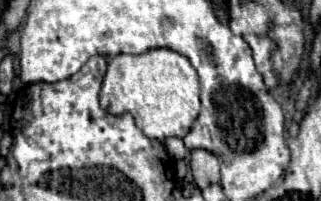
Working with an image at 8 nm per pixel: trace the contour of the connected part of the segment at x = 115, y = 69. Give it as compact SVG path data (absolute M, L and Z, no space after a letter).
M154 48L144 54L118 54L108 60L108 72L100 90L100 104L110 114L130 112L136 126L154 140L170 136L184 138L200 112L200 84L198 74L186 56Z

